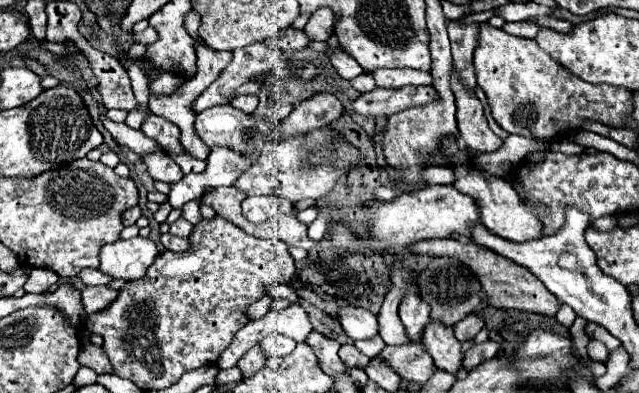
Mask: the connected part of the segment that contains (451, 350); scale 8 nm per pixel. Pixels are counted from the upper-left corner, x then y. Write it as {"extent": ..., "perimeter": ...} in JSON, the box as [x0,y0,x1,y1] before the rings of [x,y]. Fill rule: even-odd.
{"extent":[421,323,463,373],"perimeter":[[[429,323],[421,341],[441,371],[457,373],[463,367],[463,345],[455,339],[453,327]]]}

